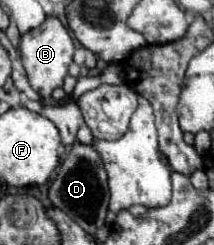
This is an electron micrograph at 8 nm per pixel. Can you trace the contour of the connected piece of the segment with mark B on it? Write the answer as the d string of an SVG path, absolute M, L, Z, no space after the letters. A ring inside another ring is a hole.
M47 18L39 28L33 28L21 36L19 54L21 54L23 66L25 66L29 84L33 86L33 90L37 90L43 96L43 100L51 98L51 92L57 86L63 86L63 80L67 76L67 68L73 60L73 52L75 52L73 38L69 36L67 28L57 18Z

